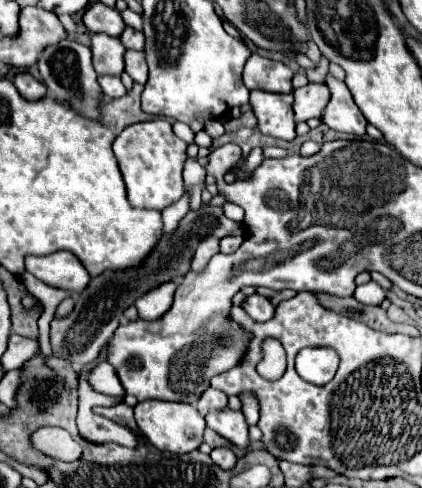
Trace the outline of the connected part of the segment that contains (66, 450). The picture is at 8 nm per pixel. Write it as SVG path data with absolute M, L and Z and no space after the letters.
M42 427L30 437L32 447L58 461L76 461L82 455L80 445L60 427Z

